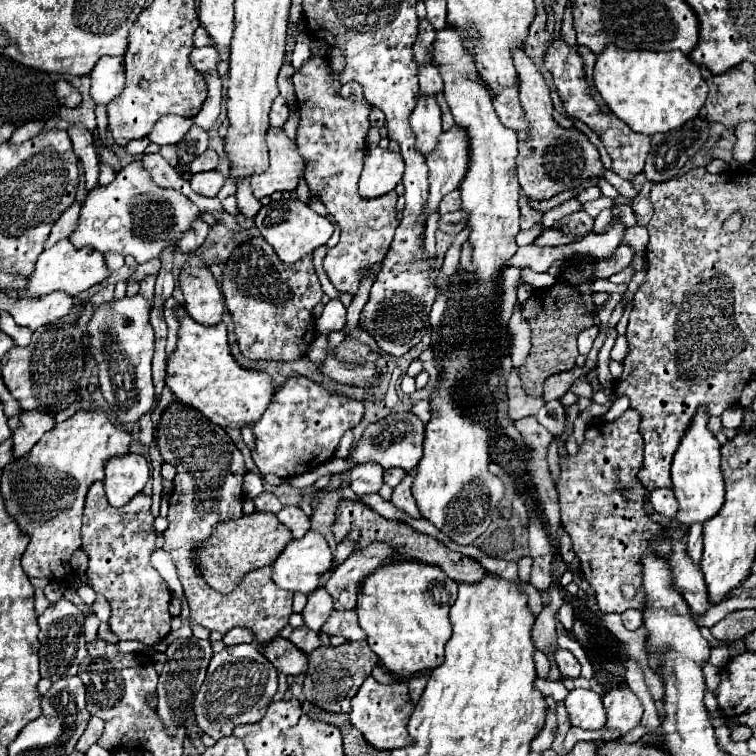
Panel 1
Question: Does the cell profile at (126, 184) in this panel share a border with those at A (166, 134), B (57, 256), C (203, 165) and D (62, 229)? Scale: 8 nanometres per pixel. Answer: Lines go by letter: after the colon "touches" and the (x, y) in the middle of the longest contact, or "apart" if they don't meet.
A: apart
B: touches (83, 246)
C: apart
D: touches (78, 220)

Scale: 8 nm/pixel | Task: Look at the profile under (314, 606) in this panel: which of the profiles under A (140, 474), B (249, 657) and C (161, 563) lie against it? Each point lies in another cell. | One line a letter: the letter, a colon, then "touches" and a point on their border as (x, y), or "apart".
A: apart
B: apart
C: apart

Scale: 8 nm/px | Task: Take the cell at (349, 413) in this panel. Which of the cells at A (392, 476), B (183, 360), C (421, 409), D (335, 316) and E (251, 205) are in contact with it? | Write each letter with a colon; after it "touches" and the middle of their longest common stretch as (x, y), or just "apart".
A: apart
B: touches (265, 408)
C: apart
D: apart
E: apart

